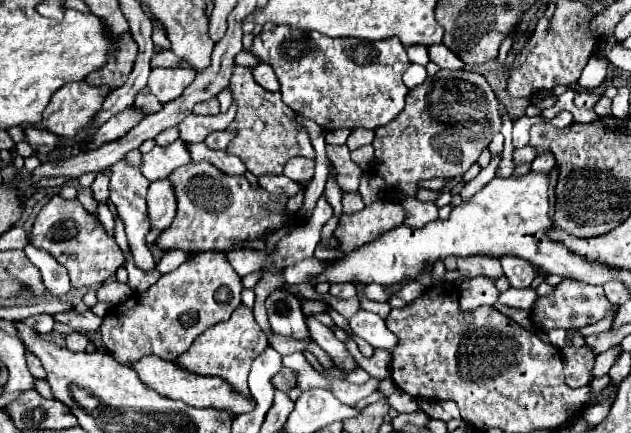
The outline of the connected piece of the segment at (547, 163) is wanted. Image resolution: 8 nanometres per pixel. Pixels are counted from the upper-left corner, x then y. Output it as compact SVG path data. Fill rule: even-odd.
M540 153L532 161L532 171L550 171L554 167L554 155L552 153Z

